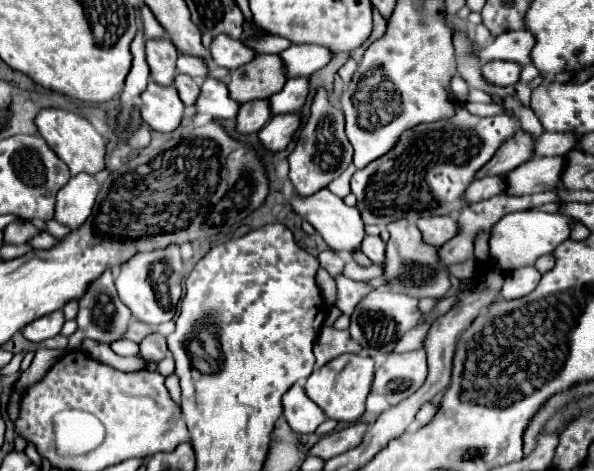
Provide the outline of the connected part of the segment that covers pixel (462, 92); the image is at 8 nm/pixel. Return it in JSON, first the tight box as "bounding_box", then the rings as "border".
{"bounding_box":[450,74,468,102],"border":[[[456,74],[456,76],[450,80],[450,88],[454,90],[454,94],[456,94],[456,98],[458,98],[460,102],[464,102],[464,100],[466,100],[466,94],[468,94],[468,86],[466,86],[464,78],[460,78],[460,74]]]}

